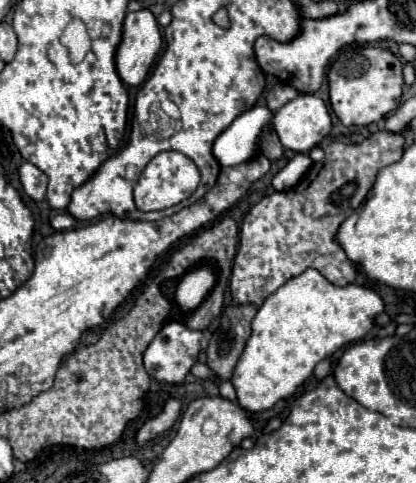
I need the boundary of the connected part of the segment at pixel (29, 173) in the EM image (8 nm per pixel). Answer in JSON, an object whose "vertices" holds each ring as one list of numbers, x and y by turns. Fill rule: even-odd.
{"vertices":[[23,163,19,167,19,179,23,183,25,193,33,199,33,201,43,201,45,197,45,189,47,189,47,175,41,173,33,163]]}

